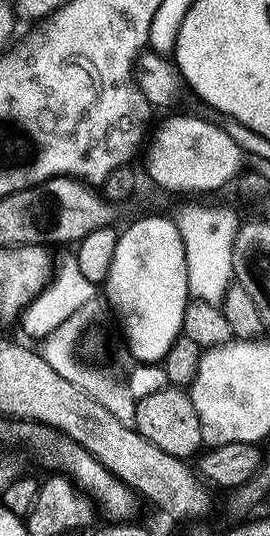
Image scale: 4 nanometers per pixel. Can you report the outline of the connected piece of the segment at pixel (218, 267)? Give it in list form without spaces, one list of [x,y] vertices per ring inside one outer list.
[[[185,205],[175,214],[178,231],[186,251],[186,271],[189,292],[196,300],[221,303],[225,291],[234,280],[232,244],[235,241],[239,219],[229,209],[217,205]]]

